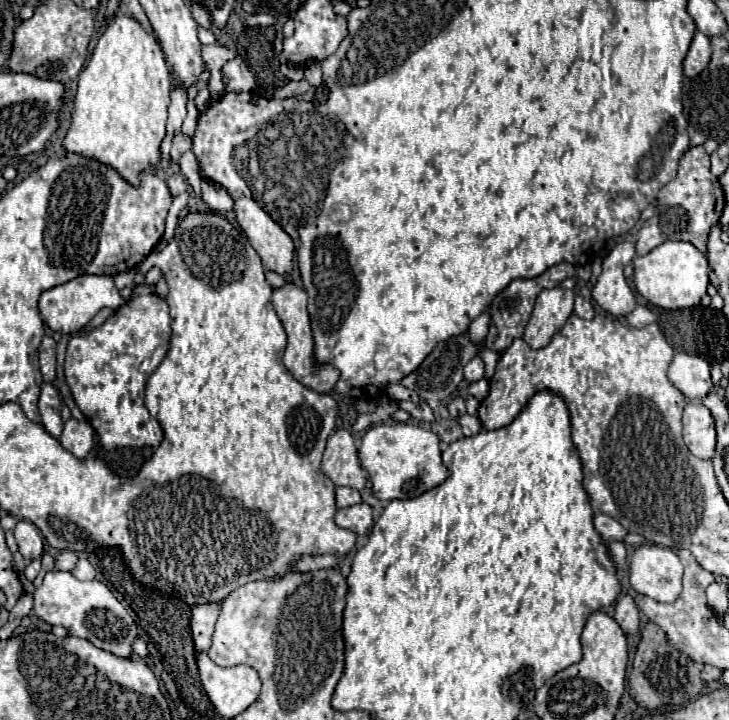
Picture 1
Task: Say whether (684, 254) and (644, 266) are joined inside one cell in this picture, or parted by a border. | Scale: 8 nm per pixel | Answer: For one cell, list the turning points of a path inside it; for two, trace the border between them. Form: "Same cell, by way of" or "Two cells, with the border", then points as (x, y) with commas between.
Same cell, by way of (667, 268)

